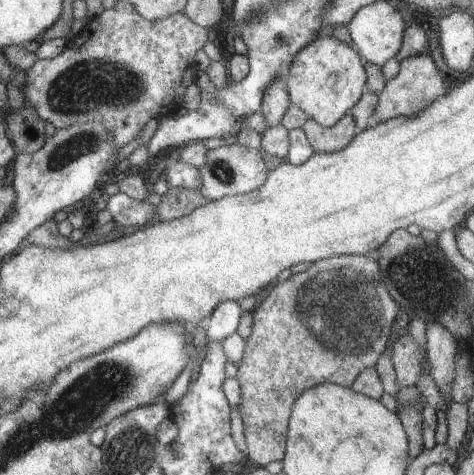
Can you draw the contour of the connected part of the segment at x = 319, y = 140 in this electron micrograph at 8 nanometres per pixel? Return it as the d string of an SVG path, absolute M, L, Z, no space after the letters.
M350 113L331 127L323 127L309 118L302 128L316 153L336 153L346 148L359 133Z

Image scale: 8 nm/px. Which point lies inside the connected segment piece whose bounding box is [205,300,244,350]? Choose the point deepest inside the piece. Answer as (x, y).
(224, 320)

